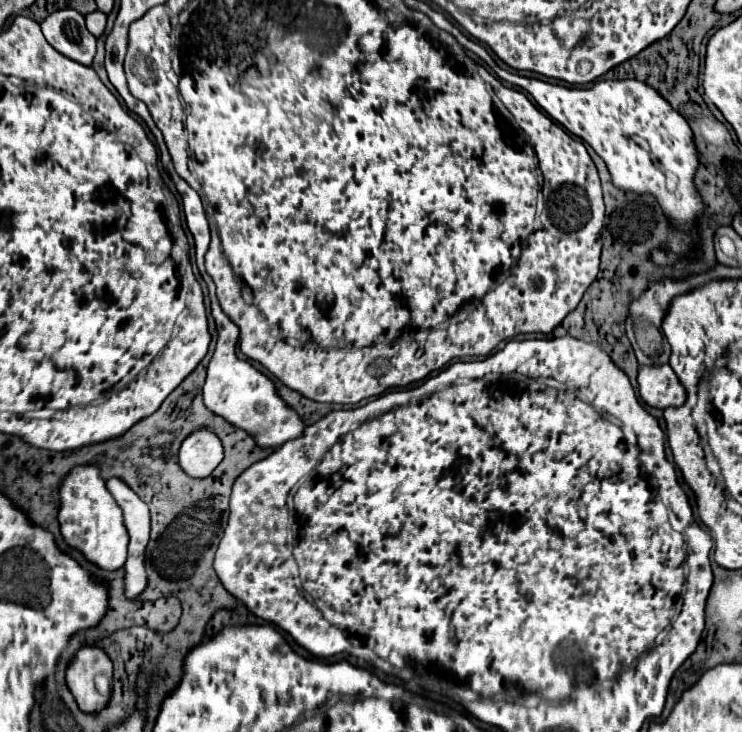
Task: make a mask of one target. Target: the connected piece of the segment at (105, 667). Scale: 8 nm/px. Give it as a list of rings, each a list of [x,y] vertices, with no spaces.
[[[83,646],[73,656],[73,660],[69,662],[67,672],[65,672],[67,686],[77,700],[77,706],[83,712],[95,712],[107,704],[107,698],[103,694],[99,694],[95,688],[97,674],[111,678],[113,676],[111,660],[107,658],[107,654],[103,654],[103,650]]]

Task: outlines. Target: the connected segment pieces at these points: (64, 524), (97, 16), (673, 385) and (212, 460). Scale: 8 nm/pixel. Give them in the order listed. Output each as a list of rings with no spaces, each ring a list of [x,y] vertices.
[[[87,464],[87,466],[75,466],[67,478],[63,478],[59,488],[59,528],[63,540],[79,550],[91,564],[95,564],[101,570],[113,572],[123,568],[127,558],[127,544],[129,534],[125,530],[121,510],[109,490],[105,488],[105,480],[99,474],[99,466]]]
[[[95,10],[95,12],[91,12],[91,14],[85,16],[87,30],[89,30],[95,38],[99,38],[99,36],[103,34],[103,30],[105,30],[105,22],[107,22],[107,16],[105,16],[103,12],[99,12],[99,10]]]
[[[641,366],[639,368],[639,394],[655,408],[681,406],[685,402],[685,390],[677,380],[671,366]]]
[[[207,428],[191,432],[179,450],[179,466],[193,478],[207,478],[221,460],[221,440]]]

